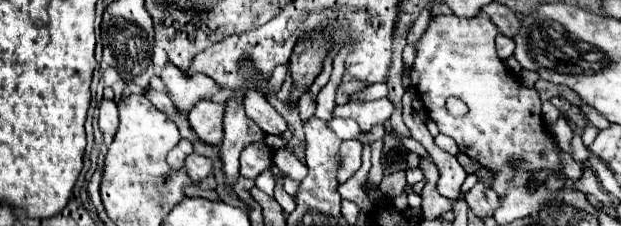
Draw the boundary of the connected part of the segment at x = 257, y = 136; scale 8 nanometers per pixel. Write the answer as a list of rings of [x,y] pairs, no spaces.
[[[232,91],[226,101],[226,115],[224,115],[224,141],[220,145],[220,157],[224,163],[224,171],[228,177],[228,185],[234,185],[238,179],[238,157],[248,143],[264,139],[262,129],[246,117],[242,107],[242,91]]]

